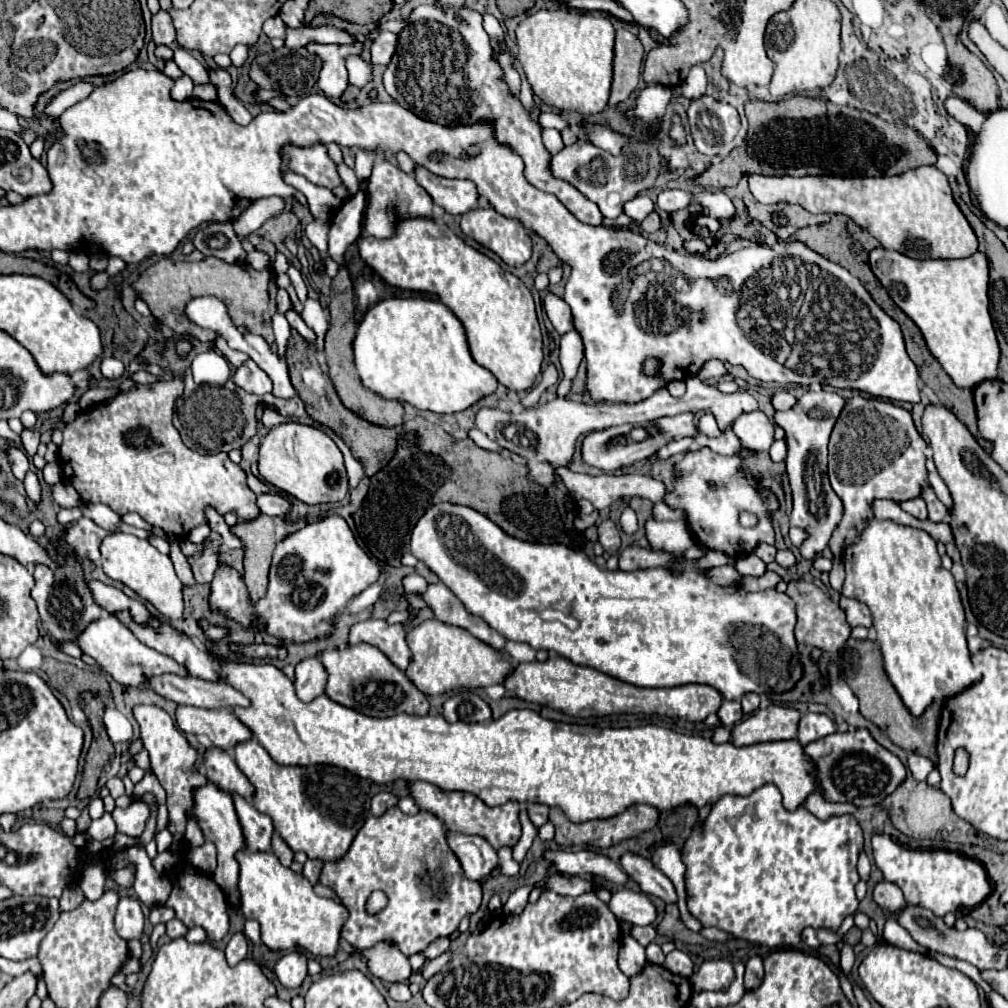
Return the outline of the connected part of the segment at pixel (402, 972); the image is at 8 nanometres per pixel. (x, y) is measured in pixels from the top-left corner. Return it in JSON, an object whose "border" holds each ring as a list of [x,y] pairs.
{"border":[[[384,941],[378,943],[372,949],[364,949],[362,951],[368,959],[368,967],[370,971],[388,983],[398,983],[398,981],[408,981],[408,977],[412,975],[412,967],[406,955],[402,955],[392,943]]]}

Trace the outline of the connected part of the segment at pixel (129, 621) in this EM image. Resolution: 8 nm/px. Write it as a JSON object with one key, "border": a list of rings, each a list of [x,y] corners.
{"border":[[[122,611],[116,613],[116,617],[148,647],[156,649],[162,655],[172,657],[176,663],[180,663],[190,675],[206,679],[206,681],[216,681],[218,675],[214,671],[214,661],[210,659],[210,653],[206,647],[194,643],[186,633],[170,627],[168,623],[160,621],[160,627],[152,627],[150,623],[136,623],[130,613]]]}

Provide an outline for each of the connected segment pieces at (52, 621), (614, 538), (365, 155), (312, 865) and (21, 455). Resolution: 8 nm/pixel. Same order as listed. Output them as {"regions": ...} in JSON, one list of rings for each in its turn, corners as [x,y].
{"regions":[[[[52,539],[50,543],[56,551],[58,567],[54,567],[54,569],[50,569],[48,565],[36,565],[34,567],[36,585],[32,589],[32,599],[38,605],[40,619],[46,623],[52,641],[58,641],[58,639],[74,641],[78,637],[78,633],[82,633],[90,621],[102,617],[104,611],[94,601],[92,593],[90,593],[88,579],[86,579],[86,573],[82,569],[82,563],[78,561],[78,557],[68,555],[68,549],[64,547],[64,543],[60,539]]],[[[602,521],[598,525],[598,541],[602,543],[604,551],[610,555],[616,555],[620,549],[620,533],[618,527],[612,521]]],[[[360,149],[356,153],[356,167],[354,167],[354,171],[356,171],[358,181],[366,181],[366,177],[370,177],[370,169],[372,169],[374,161],[376,161],[376,153],[374,151],[362,151]]],[[[308,859],[308,861],[304,863],[304,877],[306,877],[312,885],[318,883],[320,873],[322,873],[322,861],[320,861],[320,859]]],[[[10,445],[4,453],[8,455],[8,461],[10,461],[12,473],[22,481],[22,479],[24,479],[24,475],[26,475],[26,471],[28,471],[28,467],[30,467],[30,461],[28,461],[26,453],[24,453],[22,449],[14,447],[14,445]]]]}

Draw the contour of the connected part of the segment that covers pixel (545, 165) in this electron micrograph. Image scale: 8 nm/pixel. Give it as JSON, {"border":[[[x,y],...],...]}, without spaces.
{"border":[[[418,5],[408,19],[412,25],[400,33],[398,49],[384,73],[384,87],[390,97],[414,115],[438,125],[492,123],[496,141],[508,145],[522,157],[528,183],[556,195],[578,221],[594,227],[604,225],[598,205],[550,173],[550,153],[540,137],[542,127],[530,117],[520,99],[506,89],[502,67],[482,27],[482,15],[468,7],[450,7],[442,11],[434,5]]]}

